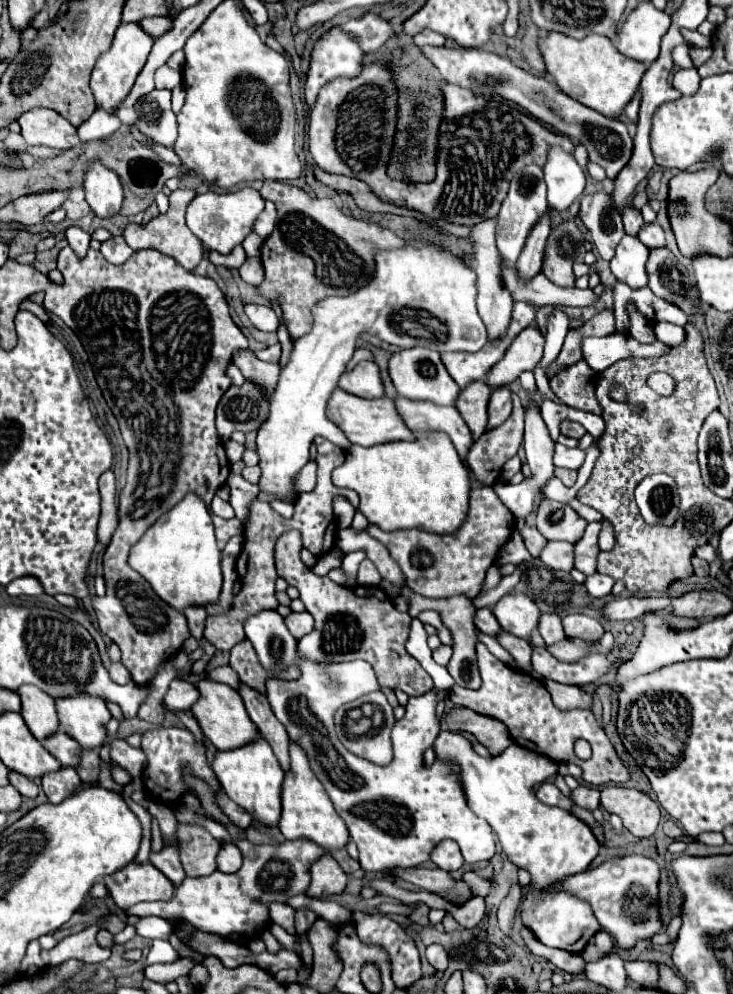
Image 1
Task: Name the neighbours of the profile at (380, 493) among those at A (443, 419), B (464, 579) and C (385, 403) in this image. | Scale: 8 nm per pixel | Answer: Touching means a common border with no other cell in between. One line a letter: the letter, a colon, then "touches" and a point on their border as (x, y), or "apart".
A: touches (448, 438)
B: touches (427, 530)
C: touches (386, 442)

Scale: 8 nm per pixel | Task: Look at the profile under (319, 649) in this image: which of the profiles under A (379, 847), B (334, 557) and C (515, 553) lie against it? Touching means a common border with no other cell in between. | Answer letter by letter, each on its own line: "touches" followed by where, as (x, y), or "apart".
A: touches (340, 661)
B: touches (316, 573)
C: apart

